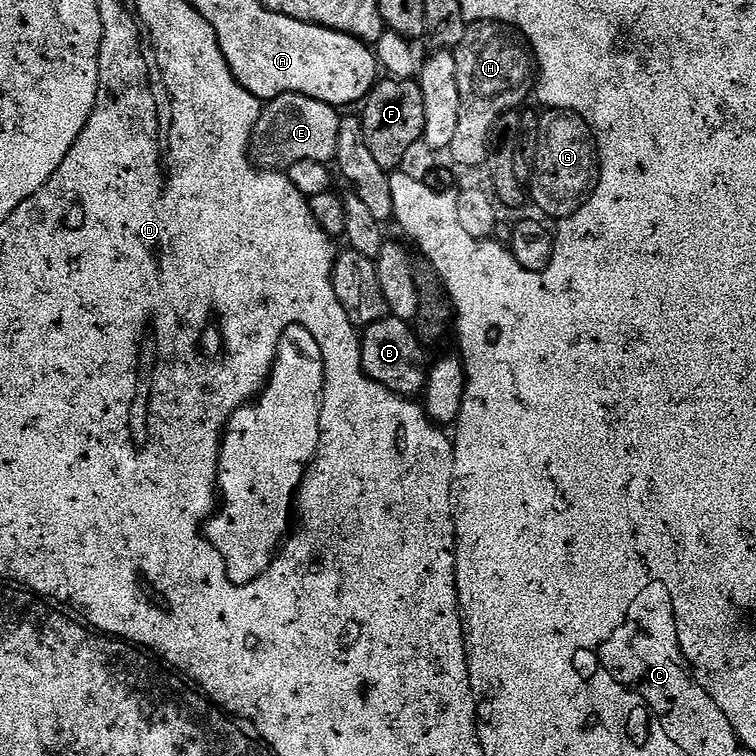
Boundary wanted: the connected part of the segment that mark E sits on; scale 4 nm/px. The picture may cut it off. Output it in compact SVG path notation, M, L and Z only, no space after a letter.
M301 92L282 94L267 101L252 132L250 152L255 163L264 170L286 170L294 166L294 162L313 160L328 164L335 161L342 119L341 113L336 112L339 111L333 105L303 96Z

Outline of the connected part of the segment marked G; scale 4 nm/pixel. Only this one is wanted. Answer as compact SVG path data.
M552 110L547 115L544 133L540 136L540 153L536 156L536 173L532 176L532 184L530 180L530 200L545 212L545 217L553 216L553 221L559 222L579 210L592 195L598 179L598 149L592 127L578 113Z

